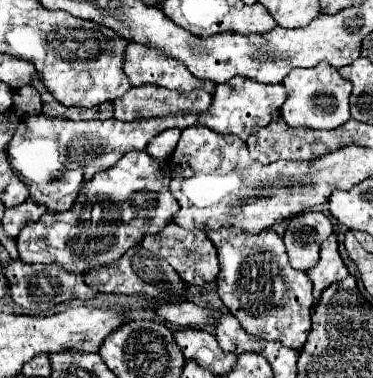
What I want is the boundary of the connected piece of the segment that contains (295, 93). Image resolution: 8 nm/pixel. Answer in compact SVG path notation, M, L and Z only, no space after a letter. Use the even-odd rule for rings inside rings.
M320 63L312 69L292 69L290 75L282 81L282 85L288 91L288 99L282 105L280 115L290 127L334 129L350 119L348 97L350 97L352 83L342 79L332 65Z

